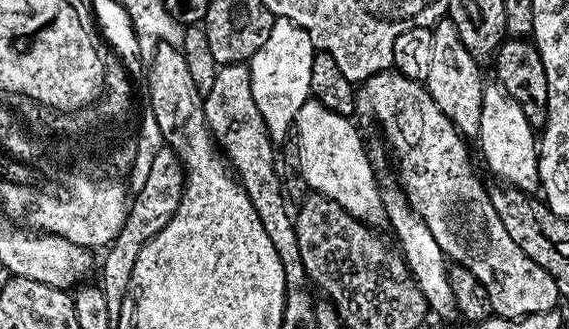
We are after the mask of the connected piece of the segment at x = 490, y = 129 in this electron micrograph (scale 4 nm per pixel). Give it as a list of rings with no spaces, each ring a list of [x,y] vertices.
[[[491,81],[484,86],[483,100],[481,101],[481,129],[477,136],[479,151],[483,154],[483,159],[487,162],[487,167],[493,174],[497,175],[498,180],[506,181],[510,186],[519,187],[522,191],[535,193],[540,190],[539,182],[539,144],[537,142],[536,128],[525,121],[525,113],[521,113],[521,105],[505,93],[505,89],[498,81]]]

